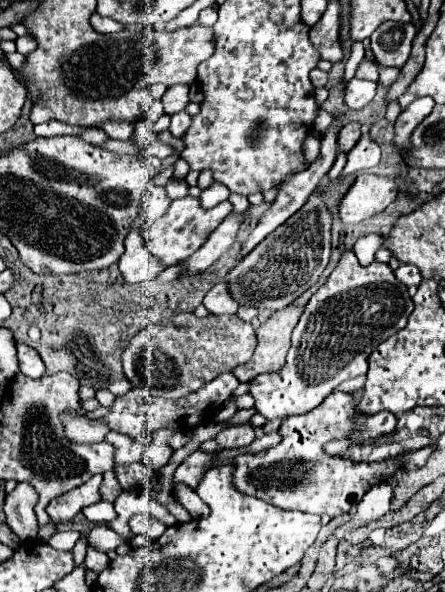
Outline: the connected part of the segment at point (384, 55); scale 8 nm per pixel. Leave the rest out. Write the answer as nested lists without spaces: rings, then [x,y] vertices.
[[[387,21],[371,35],[371,49],[377,63],[387,67],[403,67],[411,55],[411,45],[417,35],[413,23]]]

